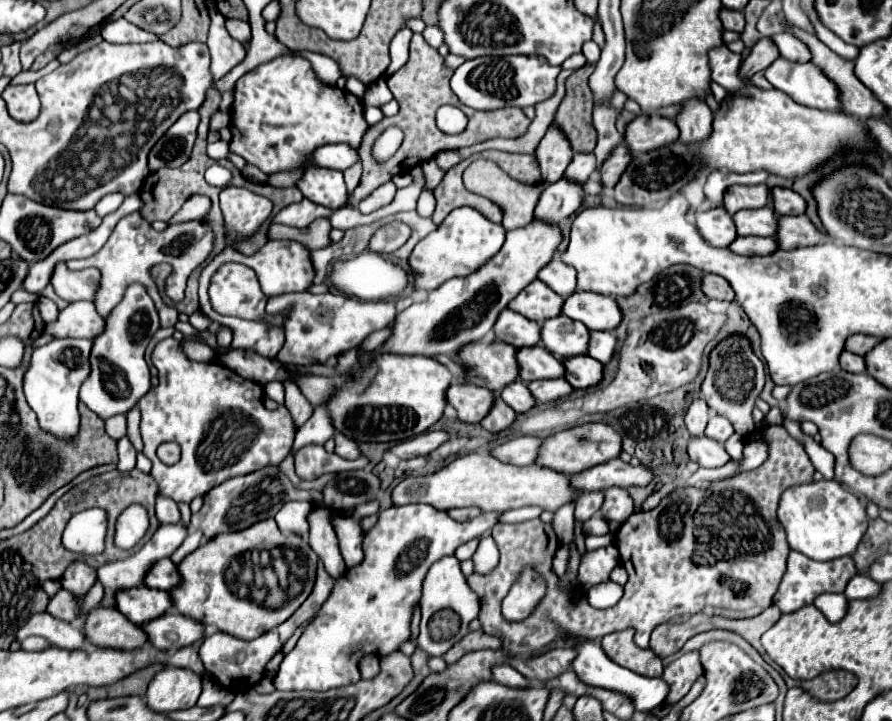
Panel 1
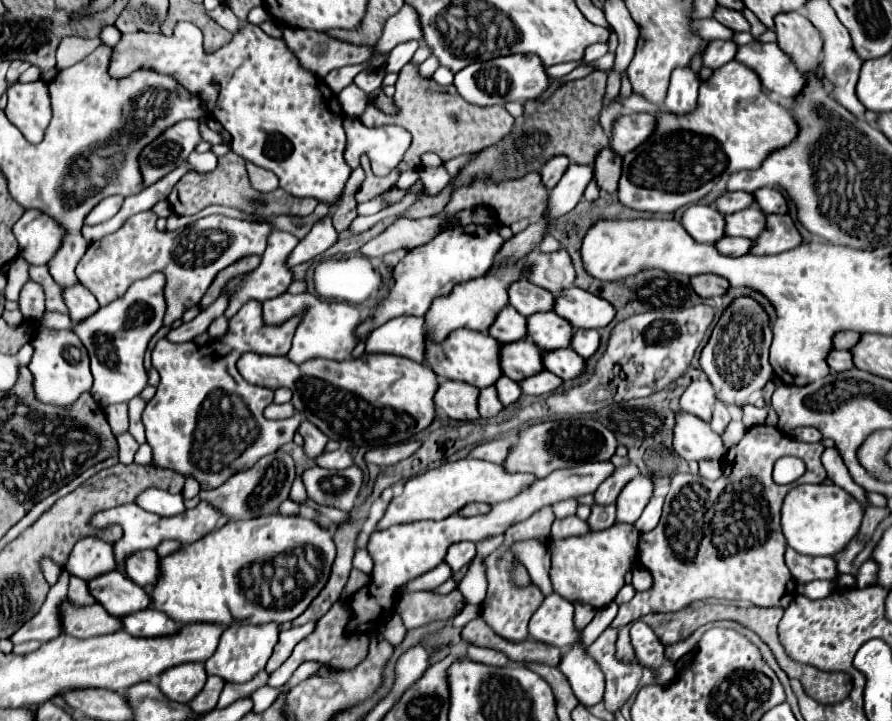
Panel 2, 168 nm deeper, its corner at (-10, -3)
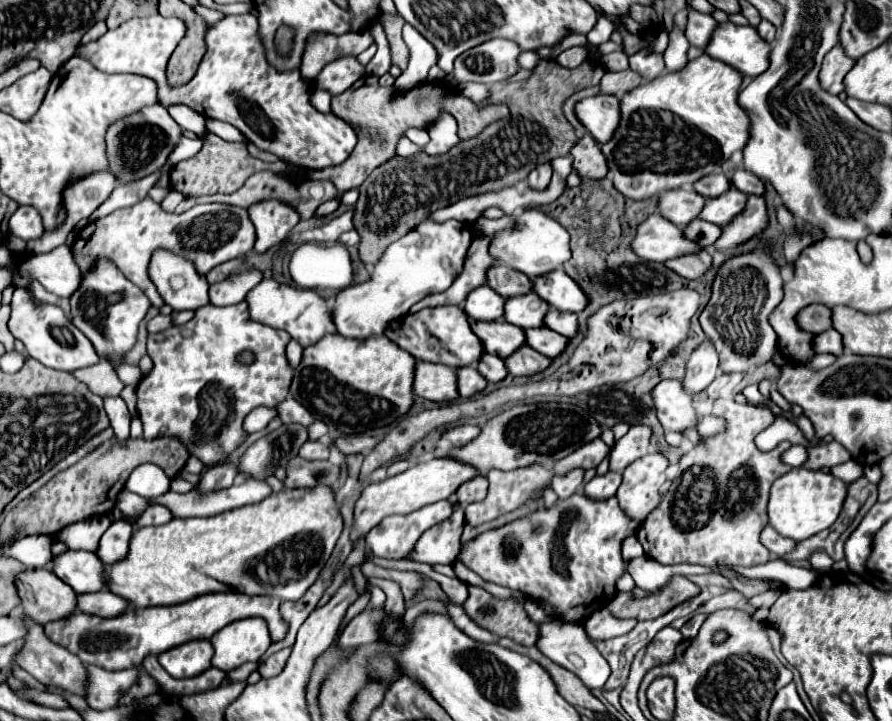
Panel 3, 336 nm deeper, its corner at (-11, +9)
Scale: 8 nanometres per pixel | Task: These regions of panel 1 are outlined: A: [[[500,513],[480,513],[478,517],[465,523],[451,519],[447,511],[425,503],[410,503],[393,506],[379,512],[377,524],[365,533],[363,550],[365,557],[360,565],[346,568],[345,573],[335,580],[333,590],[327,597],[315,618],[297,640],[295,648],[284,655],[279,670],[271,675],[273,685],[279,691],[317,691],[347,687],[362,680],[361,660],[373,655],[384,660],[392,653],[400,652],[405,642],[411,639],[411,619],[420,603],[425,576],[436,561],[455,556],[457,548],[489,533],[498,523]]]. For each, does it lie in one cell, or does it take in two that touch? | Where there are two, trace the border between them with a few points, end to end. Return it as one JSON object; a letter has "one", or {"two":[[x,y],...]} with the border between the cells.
{"A":"one"}

